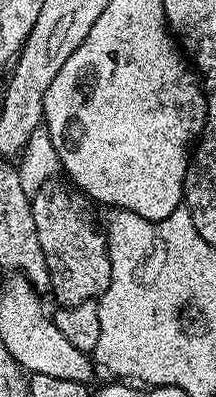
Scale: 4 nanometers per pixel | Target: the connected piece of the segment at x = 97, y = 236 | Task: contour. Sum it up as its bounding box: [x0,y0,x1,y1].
[32,185,111,307]

